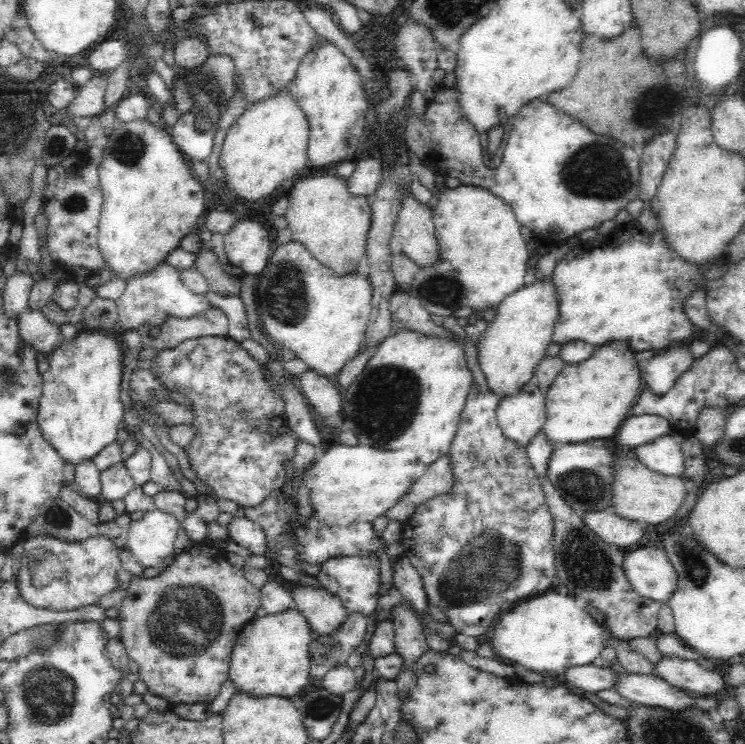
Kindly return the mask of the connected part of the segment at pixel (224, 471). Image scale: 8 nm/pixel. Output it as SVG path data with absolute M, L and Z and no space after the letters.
M199 336L198 338L189 338L183 340L180 344L174 346L174 348L167 348L158 351L154 356L154 362L150 366L152 373L156 373L158 381L164 385L165 389L170 389L178 394L182 394L188 402L190 402L190 410L194 413L194 422L192 422L192 428L195 428L194 438L189 445L184 448L188 454L188 461L191 464L191 468L194 470L196 476L208 484L209 488L213 490L220 498L226 498L233 500L238 504L238 507L256 507L266 496L270 495L271 492L282 488L286 481L286 466L287 462L292 462L296 453L296 446L299 442L299 437L295 432L286 424L285 419L285 402L279 394L273 390L273 386L267 382L265 372L263 372L260 363L248 354L248 350L242 348L238 341L228 336Z

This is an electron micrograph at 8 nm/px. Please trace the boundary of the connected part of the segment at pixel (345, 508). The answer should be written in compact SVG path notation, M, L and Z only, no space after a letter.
M340 444L330 446L311 468L305 469L303 482L309 492L314 519L326 528L340 528L360 522L372 523L382 517L425 470L426 466L416 460L416 453L410 448L384 452L360 444Z

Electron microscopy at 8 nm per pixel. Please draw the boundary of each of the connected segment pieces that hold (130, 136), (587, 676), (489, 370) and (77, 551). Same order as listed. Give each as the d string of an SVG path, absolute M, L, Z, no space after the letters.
M148 120L117 122L103 142L103 161L99 164L99 178L103 205L99 218L97 243L103 259L114 276L125 281L154 270L186 234L196 231L206 214L205 189L192 174L190 161L164 125L156 126Z
M578 665L566 668L566 684L579 692L600 692L610 690L616 686L618 675L611 667L600 667L596 665Z
M549 278L508 294L497 306L495 318L487 323L476 344L489 391L500 397L513 396L529 384L536 366L545 357L546 347L553 341L553 328L559 315L557 302L558 295Z
M104 535L84 540L62 540L53 536L23 539L23 555L18 574L18 593L28 604L53 611L77 609L96 603L101 596L122 586L116 572L121 568L119 548Z

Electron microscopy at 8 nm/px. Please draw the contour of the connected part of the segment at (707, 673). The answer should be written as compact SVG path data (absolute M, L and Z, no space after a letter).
M666 656L654 665L653 672L672 687L688 694L711 696L726 687L722 672L708 668L704 661Z

